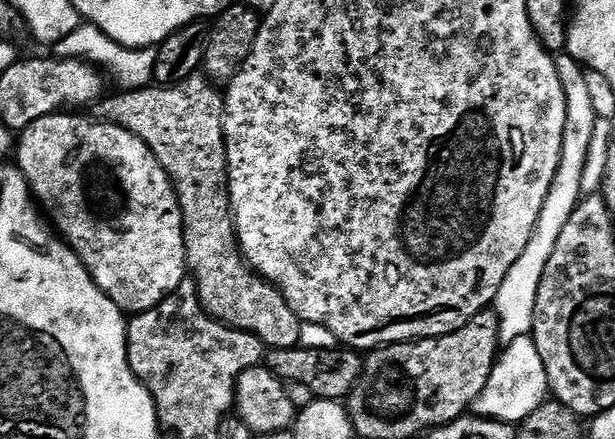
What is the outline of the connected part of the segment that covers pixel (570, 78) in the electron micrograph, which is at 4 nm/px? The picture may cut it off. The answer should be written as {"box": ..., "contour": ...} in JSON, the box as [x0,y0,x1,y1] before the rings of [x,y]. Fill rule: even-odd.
{"box":[493,54,597,332],"contour":[[[566,54],[556,55],[555,65],[557,74],[561,74],[561,86],[565,90],[567,102],[561,162],[557,168],[553,186],[549,188],[549,198],[545,198],[545,206],[541,206],[541,218],[537,218],[533,238],[529,238],[529,246],[525,246],[521,258],[513,262],[513,266],[509,268],[509,274],[505,274],[505,282],[501,282],[495,295],[493,310],[498,314],[500,329],[505,332],[507,330],[534,331],[537,290],[541,290],[541,278],[545,278],[545,266],[549,266],[549,258],[553,258],[557,238],[561,238],[561,230],[565,230],[573,210],[584,195],[583,175],[587,172],[587,159],[591,156],[591,143],[595,140],[597,117],[593,108],[592,95],[589,94],[584,65]]]}

